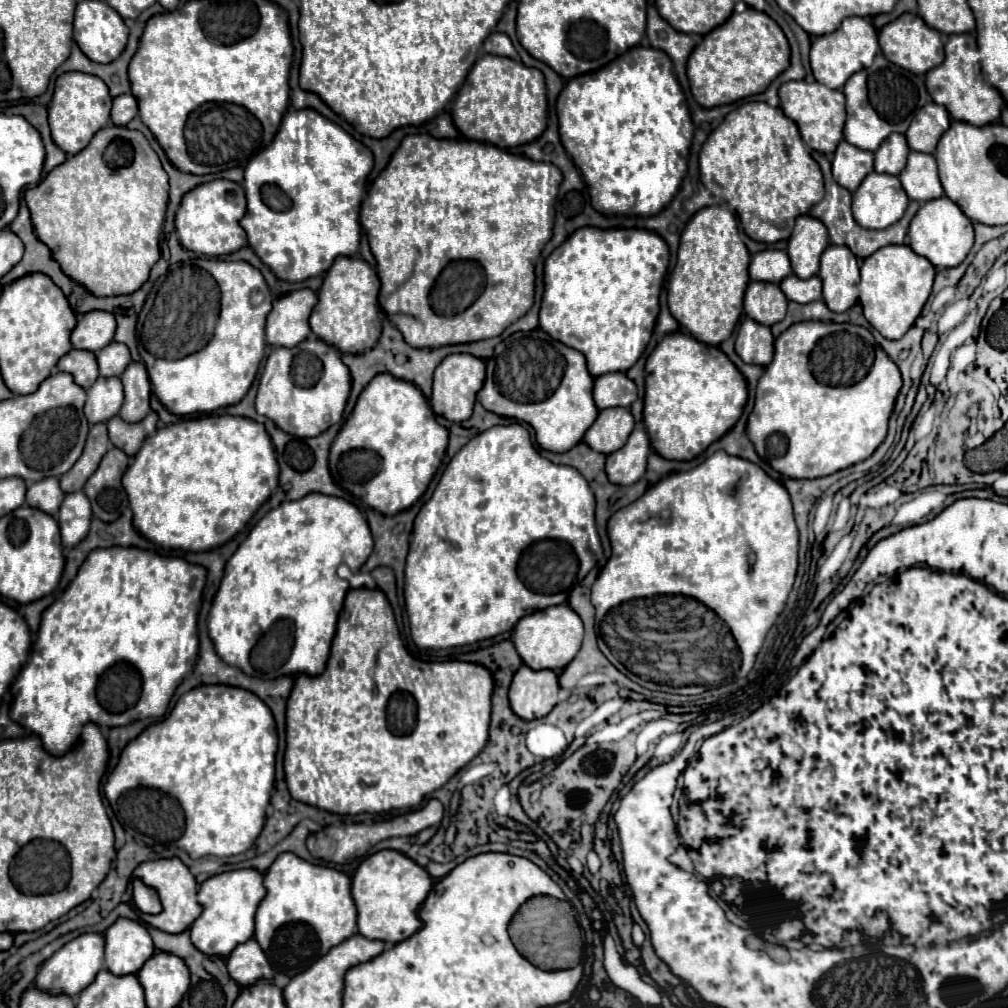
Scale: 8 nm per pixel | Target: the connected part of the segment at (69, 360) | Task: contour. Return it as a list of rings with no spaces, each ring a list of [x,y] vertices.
[[[71,350],[67,352],[57,368],[61,372],[69,372],[75,380],[75,384],[79,384],[81,388],[91,388],[93,382],[97,380],[99,376],[99,370],[97,370],[97,360],[95,360],[95,354],[93,352],[85,352],[85,350]]]

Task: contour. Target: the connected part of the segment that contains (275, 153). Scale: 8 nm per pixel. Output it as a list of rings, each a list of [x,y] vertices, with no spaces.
[[[289,110],[273,138],[273,144],[265,148],[265,152],[253,156],[244,167],[242,186],[247,209],[241,226],[245,228],[248,246],[279,280],[303,282],[325,274],[337,256],[353,256],[359,250],[359,208],[365,197],[365,183],[371,168],[371,150],[349,136],[341,126],[315,110]]]

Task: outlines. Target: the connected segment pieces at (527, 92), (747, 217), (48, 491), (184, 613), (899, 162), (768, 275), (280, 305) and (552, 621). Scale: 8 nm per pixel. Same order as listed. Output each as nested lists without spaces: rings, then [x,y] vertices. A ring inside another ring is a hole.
[[[493,54],[481,56],[473,64],[461,90],[457,92],[457,98],[453,102],[453,122],[465,138],[487,142],[497,148],[513,148],[537,140],[537,136],[541,136],[541,132],[547,127],[547,94],[543,74],[537,68],[527,68],[511,58]]]
[[[747,102],[725,116],[709,134],[699,154],[701,182],[739,214],[745,234],[755,242],[773,244],[791,236],[797,216],[823,198],[823,174],[799,136],[797,126],[781,108]]]
[[[45,478],[27,486],[27,504],[31,508],[41,508],[41,512],[49,512],[51,516],[57,516],[63,498],[65,494],[61,492],[57,478]]]
[[[141,548],[93,550],[63,596],[43,612],[31,658],[11,686],[11,718],[33,730],[53,756],[63,756],[77,742],[87,722],[115,728],[145,718],[161,718],[175,688],[197,662],[197,612],[205,576],[203,566]]]
[[[893,134],[881,144],[881,148],[875,152],[875,172],[885,174],[899,174],[907,164],[909,146],[903,134]]]
[[[783,250],[757,252],[749,266],[751,280],[765,280],[771,284],[779,284],[789,274],[791,274],[791,264],[787,252]]]
[[[309,288],[285,294],[273,302],[273,310],[267,316],[267,328],[265,328],[265,338],[271,346],[285,346],[285,348],[295,348],[301,340],[309,336],[309,316],[311,310],[317,304],[317,294]]]
[[[559,604],[521,618],[513,630],[511,640],[517,648],[517,654],[529,668],[561,672],[565,664],[569,664],[569,660],[573,660],[573,656],[577,656],[581,648],[583,624],[581,618],[567,604]]]

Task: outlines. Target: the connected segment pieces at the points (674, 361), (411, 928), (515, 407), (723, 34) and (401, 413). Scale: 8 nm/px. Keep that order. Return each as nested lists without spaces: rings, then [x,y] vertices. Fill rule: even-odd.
[[[667,334],[647,358],[645,366],[645,408],[643,422],[651,440],[651,448],[667,460],[693,460],[707,446],[727,434],[747,404],[747,384],[735,364],[717,348],[695,340],[689,334]]]
[[[381,850],[365,858],[357,868],[351,886],[351,894],[359,912],[359,934],[367,940],[381,940],[391,944],[399,944],[405,938],[413,936],[421,928],[417,910],[427,898],[431,886],[433,880],[427,870],[401,852]]]
[[[541,328],[511,334],[495,346],[493,356],[485,364],[487,378],[477,400],[489,412],[531,424],[543,450],[567,452],[581,442],[599,414],[593,404],[593,378],[587,372],[585,356],[553,340]]]
[[[755,8],[735,12],[729,20],[709,32],[691,52],[687,76],[691,92],[703,108],[733,104],[741,98],[761,94],[789,66],[789,42],[773,18]]]
[[[381,374],[375,376],[369,382],[369,386],[361,392],[351,416],[347,418],[337,438],[333,440],[329,454],[329,470],[337,486],[361,498],[373,510],[385,516],[395,516],[411,508],[431,484],[447,450],[447,436],[449,436],[447,428],[437,424],[431,406],[427,404],[425,396],[415,384],[397,380],[389,374]]]

